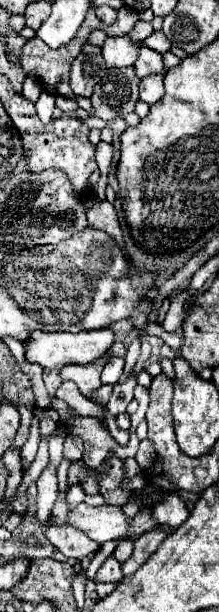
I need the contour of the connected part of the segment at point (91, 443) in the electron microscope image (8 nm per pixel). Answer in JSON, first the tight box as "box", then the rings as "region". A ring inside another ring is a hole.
{"box":[66,416,140,470],"region":[[[72,416],[66,420],[68,432],[76,434],[84,440],[84,456],[82,460],[86,462],[88,468],[96,470],[102,460],[108,456],[108,450],[112,450],[119,458],[126,459],[135,457],[140,439],[135,432],[130,433],[129,443],[122,447],[112,440],[108,430],[96,420],[96,418],[82,418],[82,416]]]}

